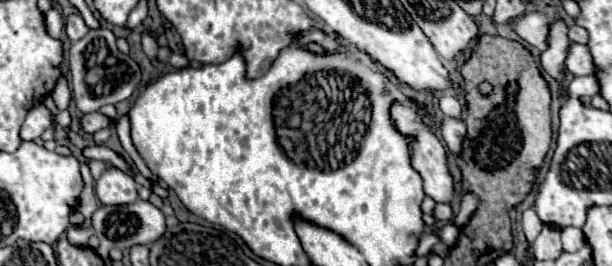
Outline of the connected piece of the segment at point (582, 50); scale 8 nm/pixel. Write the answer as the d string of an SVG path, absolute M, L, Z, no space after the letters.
M571 43L569 55L567 55L567 67L569 67L569 73L575 75L575 77L579 77L579 75L593 75L595 67L593 67L593 59L591 59L589 47Z

